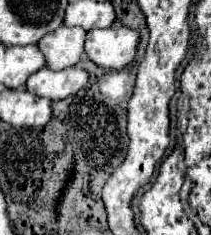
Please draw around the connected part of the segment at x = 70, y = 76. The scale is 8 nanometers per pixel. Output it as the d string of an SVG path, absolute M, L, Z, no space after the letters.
M44 67L28 79L26 89L34 95L58 101L68 95L76 95L80 89L84 89L88 77L88 71L84 71L82 67L70 67L62 71L52 71Z

